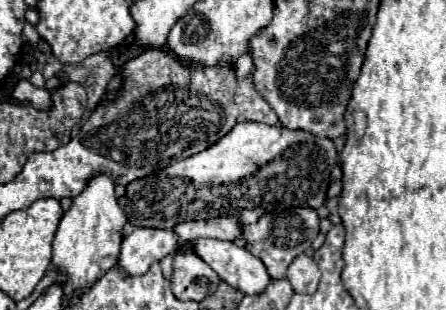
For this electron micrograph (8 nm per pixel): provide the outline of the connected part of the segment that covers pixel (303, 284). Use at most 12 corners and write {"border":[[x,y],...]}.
{"border":[[302,254],[290,264],[286,278],[294,292],[312,294],[320,268]]}

